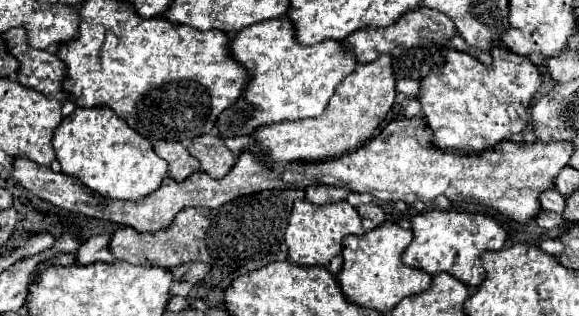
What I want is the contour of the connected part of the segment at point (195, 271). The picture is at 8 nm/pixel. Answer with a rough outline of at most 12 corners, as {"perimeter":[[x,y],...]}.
{"perimeter":[[186,263],[172,269],[174,295],[188,295],[212,267],[208,263]]}

